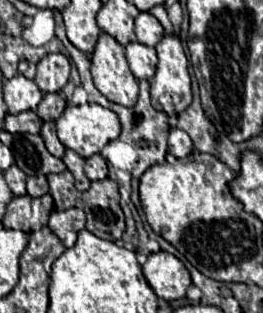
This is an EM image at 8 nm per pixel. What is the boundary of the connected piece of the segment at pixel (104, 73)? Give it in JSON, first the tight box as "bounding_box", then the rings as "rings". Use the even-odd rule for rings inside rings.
{"bounding_box":[90,32,138,106],"rings":[[[102,32],[94,52],[92,52],[92,66],[90,66],[94,86],[112,102],[122,106],[134,106],[138,100],[138,80],[128,68],[124,46],[112,38],[110,34]]]}

